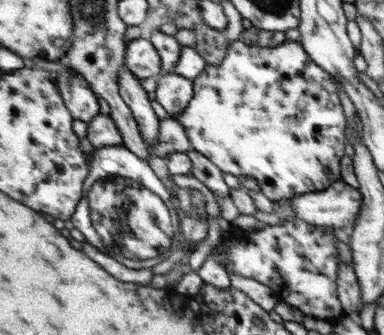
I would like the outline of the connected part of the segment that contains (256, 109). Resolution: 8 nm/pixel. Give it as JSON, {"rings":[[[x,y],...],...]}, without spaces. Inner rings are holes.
{"rings":[[[233,41],[229,47],[228,54],[225,55],[223,62],[219,64],[207,64],[205,69],[192,82],[194,83],[194,96],[187,104],[186,109],[180,115],[173,116],[178,123],[183,125],[189,141],[191,149],[201,153],[212,161],[223,173],[231,173],[237,178],[239,176],[251,176],[257,179],[262,192],[273,202],[279,199],[295,198],[303,194],[311,194],[320,192],[331,186],[333,181],[339,180],[339,163],[341,157],[347,153],[347,144],[345,143],[345,115],[343,115],[343,107],[339,101],[339,93],[337,93],[337,83],[335,78],[331,79],[331,74],[323,71],[321,66],[313,63],[312,57],[304,51],[304,47],[299,42],[284,42],[278,47],[258,47],[257,45],[247,45],[243,41]]]}

